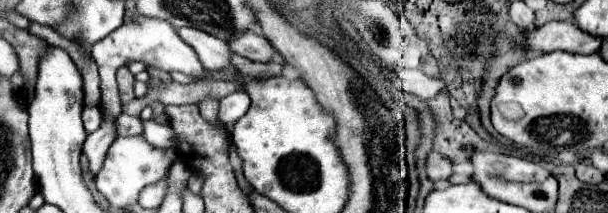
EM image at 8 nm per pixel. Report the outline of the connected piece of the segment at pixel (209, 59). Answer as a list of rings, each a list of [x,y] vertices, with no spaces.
[[[181,27],[177,29],[179,37],[191,45],[199,57],[201,63],[215,63],[215,69],[225,69],[225,67],[231,67],[231,57],[235,55],[231,51],[231,47],[217,39],[217,37],[211,37],[209,33],[201,31],[201,29],[193,29],[193,27]]]

